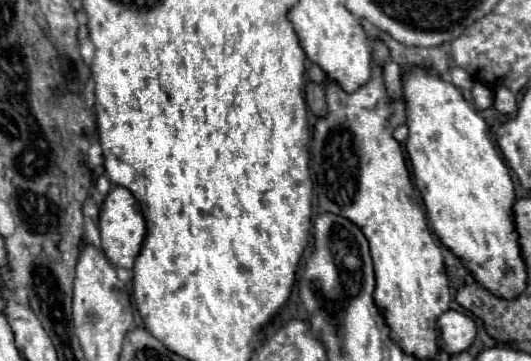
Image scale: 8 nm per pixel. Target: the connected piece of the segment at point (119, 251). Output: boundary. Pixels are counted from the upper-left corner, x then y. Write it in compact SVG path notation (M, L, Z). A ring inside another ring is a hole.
M113 186L111 192L107 194L103 206L101 206L101 214L99 214L99 230L101 230L101 246L105 256L121 268L133 268L133 262L141 250L143 238L147 234L145 228L145 218L141 214L141 206L135 200L135 196L123 188L123 186Z

